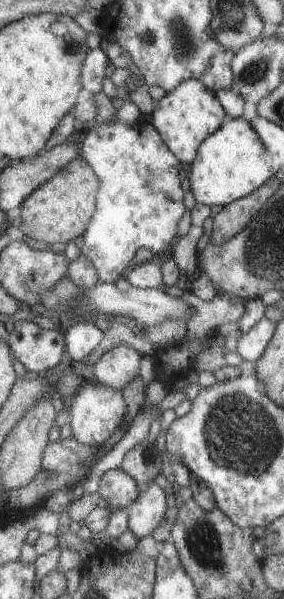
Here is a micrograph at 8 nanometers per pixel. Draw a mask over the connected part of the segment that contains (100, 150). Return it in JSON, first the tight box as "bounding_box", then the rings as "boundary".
{"bounding_box":[78,114,186,283],"boundary":[[[141,114],[140,120],[133,126],[117,118],[95,125],[87,134],[78,134],[79,158],[85,160],[97,175],[100,185],[96,194],[95,214],[87,223],[83,233],[83,246],[80,252],[96,268],[102,283],[113,283],[127,272],[129,262],[139,248],[147,248],[155,258],[160,258],[164,250],[173,246],[178,238],[177,224],[186,208],[183,205],[184,191],[181,189],[183,164],[165,146],[155,127]]]}

